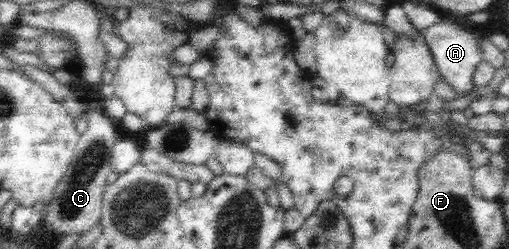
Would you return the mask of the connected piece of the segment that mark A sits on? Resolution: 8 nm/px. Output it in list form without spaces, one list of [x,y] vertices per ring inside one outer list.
[[[445,18],[424,29],[423,38],[433,55],[434,64],[438,66],[438,72],[441,72],[441,79],[458,91],[459,96],[477,89],[476,85],[472,85],[472,77],[479,63],[483,62],[479,42],[479,38],[483,37],[481,29],[475,31],[472,25],[456,23]]]

